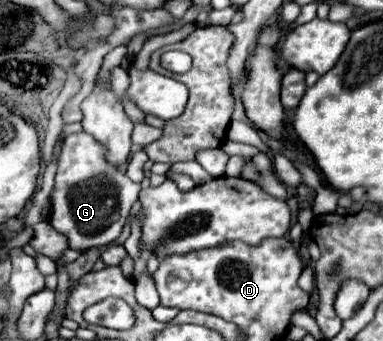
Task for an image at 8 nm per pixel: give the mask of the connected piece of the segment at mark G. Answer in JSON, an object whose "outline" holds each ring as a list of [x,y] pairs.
{"outline":[[[72,133],[64,139],[58,157],[50,225],[68,237],[70,249],[88,251],[92,247],[106,247],[120,235],[138,193],[140,183],[132,183],[122,169],[106,165],[102,161],[102,147],[90,135]]]}

